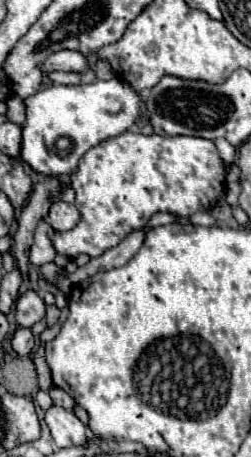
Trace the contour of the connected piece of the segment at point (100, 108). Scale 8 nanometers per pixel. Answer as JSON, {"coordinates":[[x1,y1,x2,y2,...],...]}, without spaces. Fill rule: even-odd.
{"coordinates":[[94,81,88,85,50,85,24,99,26,121,22,127,20,159,42,175,70,175,78,159,104,139,124,133,140,117,140,97,126,81]]}

